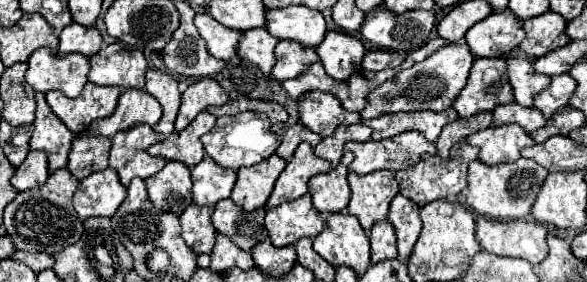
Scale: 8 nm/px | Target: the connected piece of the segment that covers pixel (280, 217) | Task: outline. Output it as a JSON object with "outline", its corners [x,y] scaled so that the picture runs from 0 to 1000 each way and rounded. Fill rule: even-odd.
{"outline":[[[530,691],[479,720],[475,734],[455,741],[451,805],[465,869],[489,876],[503,869],[513,840],[537,840],[550,819],[550,770],[533,741]]]}

